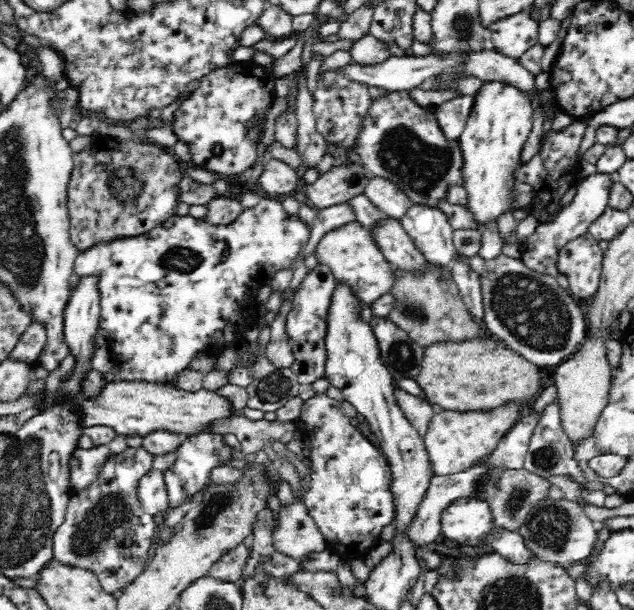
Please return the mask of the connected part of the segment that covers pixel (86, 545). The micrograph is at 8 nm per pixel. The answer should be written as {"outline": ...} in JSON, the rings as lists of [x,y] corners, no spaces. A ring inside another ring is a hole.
{"outline":[[[143,445],[128,447],[121,455],[112,455],[97,483],[83,493],[75,494],[69,498],[63,523],[57,526],[52,539],[52,552],[54,558],[62,563],[84,567],[92,571],[105,588],[105,591],[113,594],[123,589],[133,581],[137,574],[150,562],[148,557],[148,539],[153,535],[153,516],[145,513],[139,505],[137,497],[138,481],[145,473],[155,468],[156,455],[147,450]]]}

